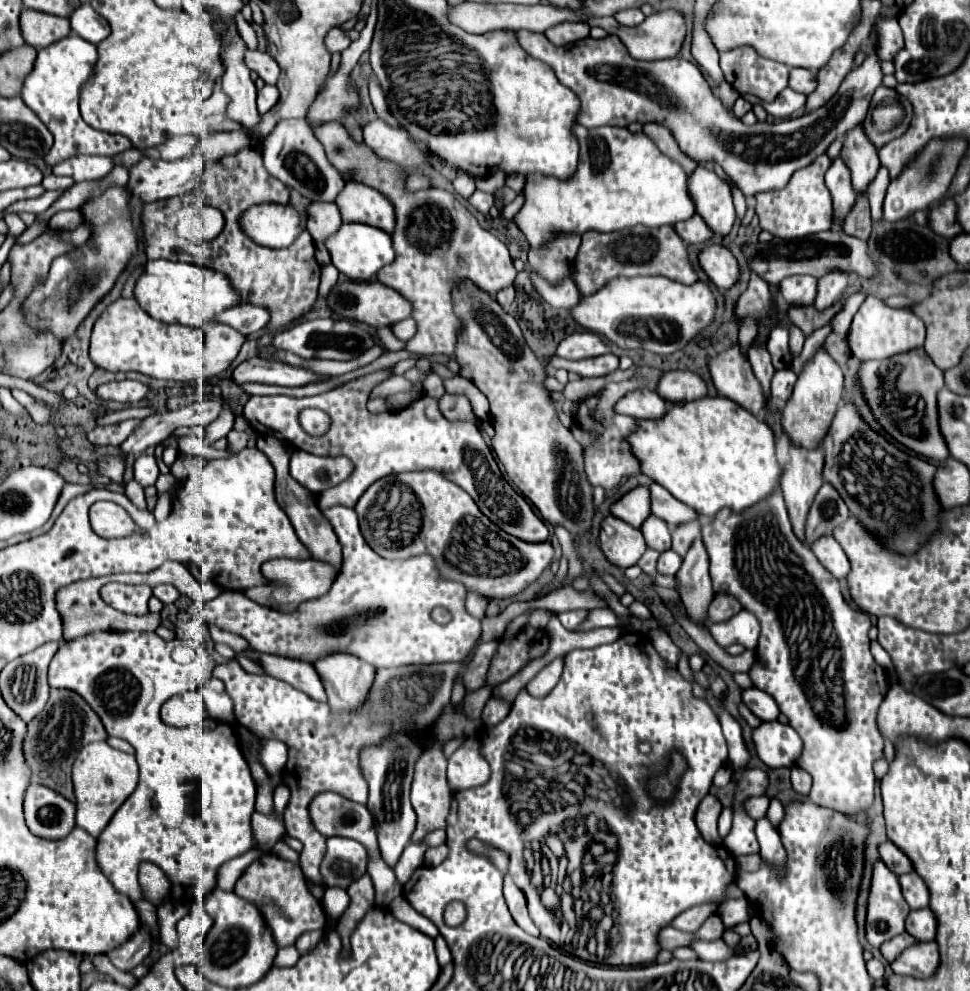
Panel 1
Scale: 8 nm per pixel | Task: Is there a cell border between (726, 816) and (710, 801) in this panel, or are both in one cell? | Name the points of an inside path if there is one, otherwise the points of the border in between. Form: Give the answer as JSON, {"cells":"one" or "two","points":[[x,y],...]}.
{"cells":"two","points":[[722,840],[718,832],[718,820],[724,808]]}

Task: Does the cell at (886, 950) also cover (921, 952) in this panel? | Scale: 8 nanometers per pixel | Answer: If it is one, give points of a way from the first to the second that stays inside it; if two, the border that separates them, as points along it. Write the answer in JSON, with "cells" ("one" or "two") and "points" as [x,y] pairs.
{"cells":"two","points":[[891,963],[906,948],[909,948],[911,945],[914,945],[918,942]]}

